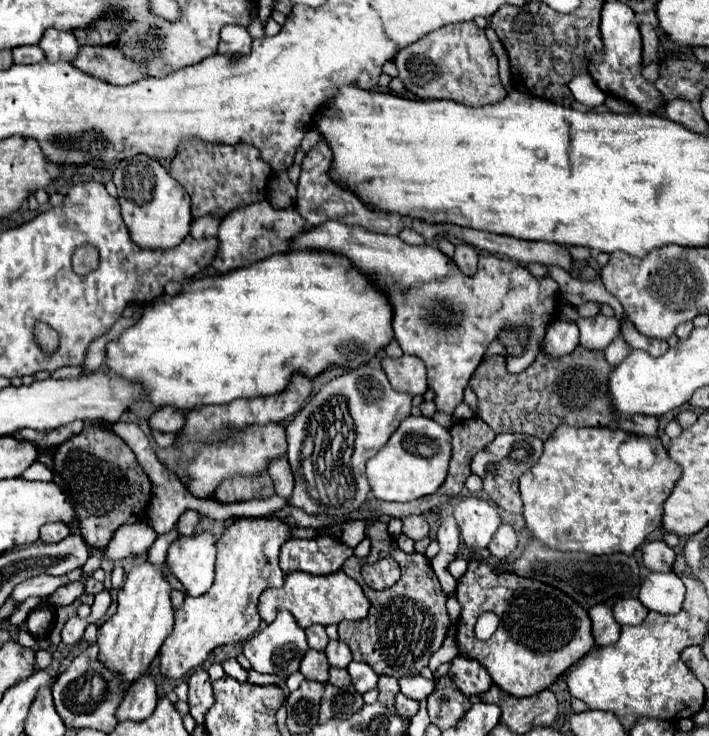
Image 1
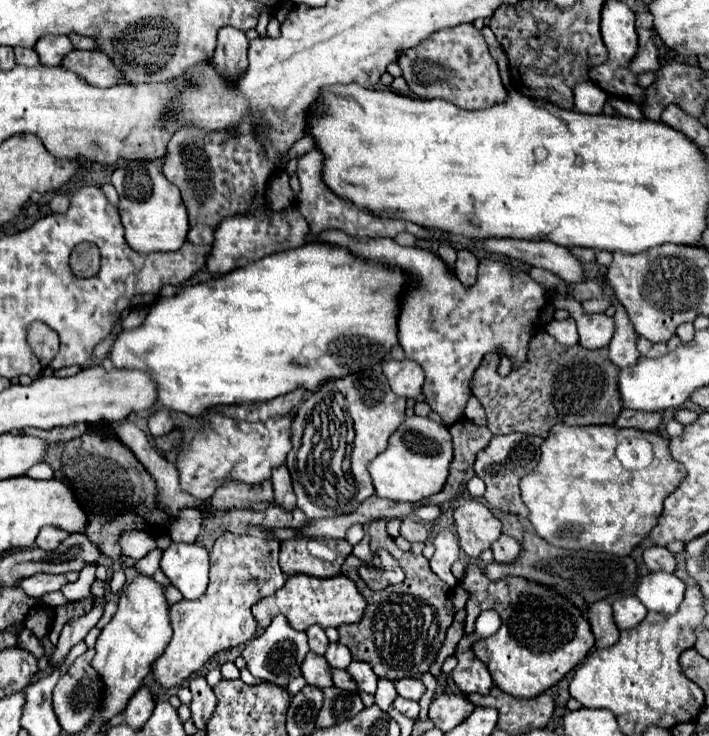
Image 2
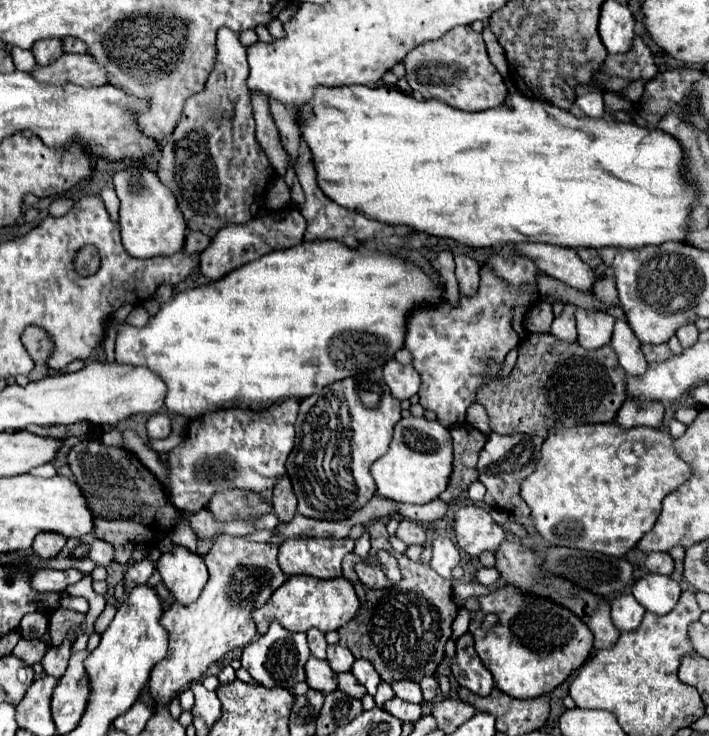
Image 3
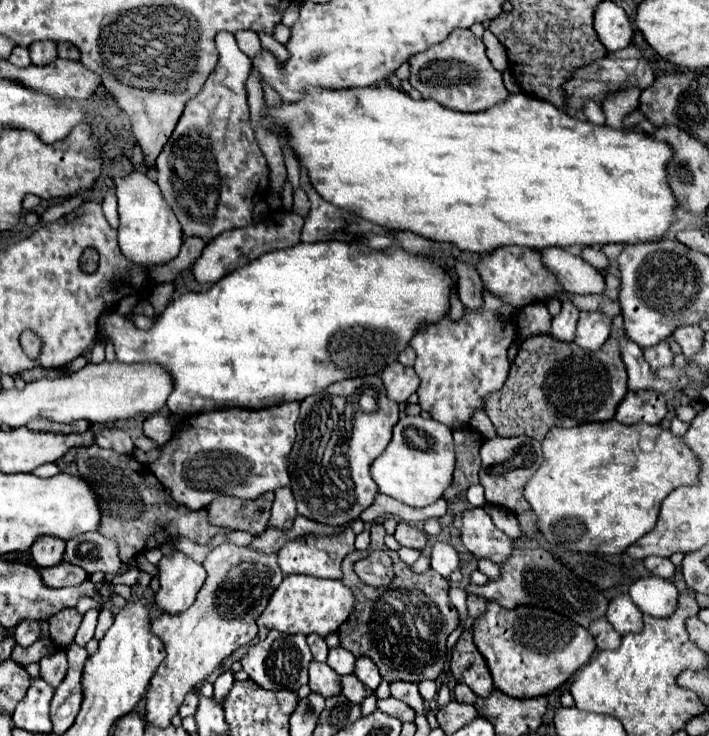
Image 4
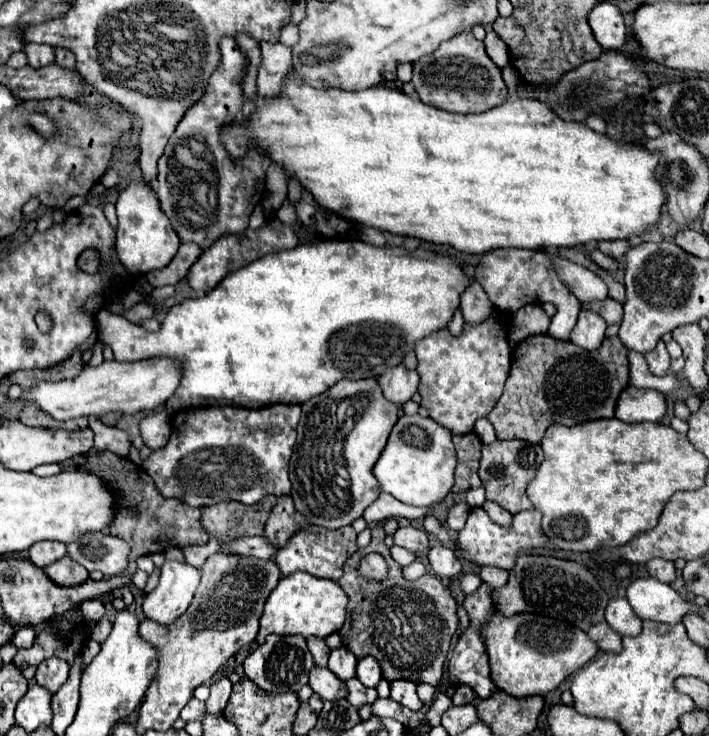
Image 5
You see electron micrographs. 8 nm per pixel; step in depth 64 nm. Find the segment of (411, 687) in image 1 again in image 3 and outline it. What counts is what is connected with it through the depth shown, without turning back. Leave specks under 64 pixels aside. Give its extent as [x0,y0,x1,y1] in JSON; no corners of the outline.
[392,680,422,704]

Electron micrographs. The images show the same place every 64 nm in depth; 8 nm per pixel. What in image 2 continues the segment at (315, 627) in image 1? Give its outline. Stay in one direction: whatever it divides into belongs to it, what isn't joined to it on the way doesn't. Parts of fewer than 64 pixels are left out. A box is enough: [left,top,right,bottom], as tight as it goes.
[306,626,328,656]

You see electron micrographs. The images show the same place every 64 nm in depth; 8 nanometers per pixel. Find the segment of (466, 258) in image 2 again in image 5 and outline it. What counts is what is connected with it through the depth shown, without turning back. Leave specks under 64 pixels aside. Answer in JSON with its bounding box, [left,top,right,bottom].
[460,278,492,326]

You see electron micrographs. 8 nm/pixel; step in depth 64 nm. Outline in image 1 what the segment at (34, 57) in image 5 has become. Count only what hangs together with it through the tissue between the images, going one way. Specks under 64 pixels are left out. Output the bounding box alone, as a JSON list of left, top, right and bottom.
[38,28,80,62]

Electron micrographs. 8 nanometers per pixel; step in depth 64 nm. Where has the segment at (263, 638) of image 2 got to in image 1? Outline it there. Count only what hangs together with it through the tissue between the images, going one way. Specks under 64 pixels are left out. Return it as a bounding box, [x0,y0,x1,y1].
[244,610,308,680]

